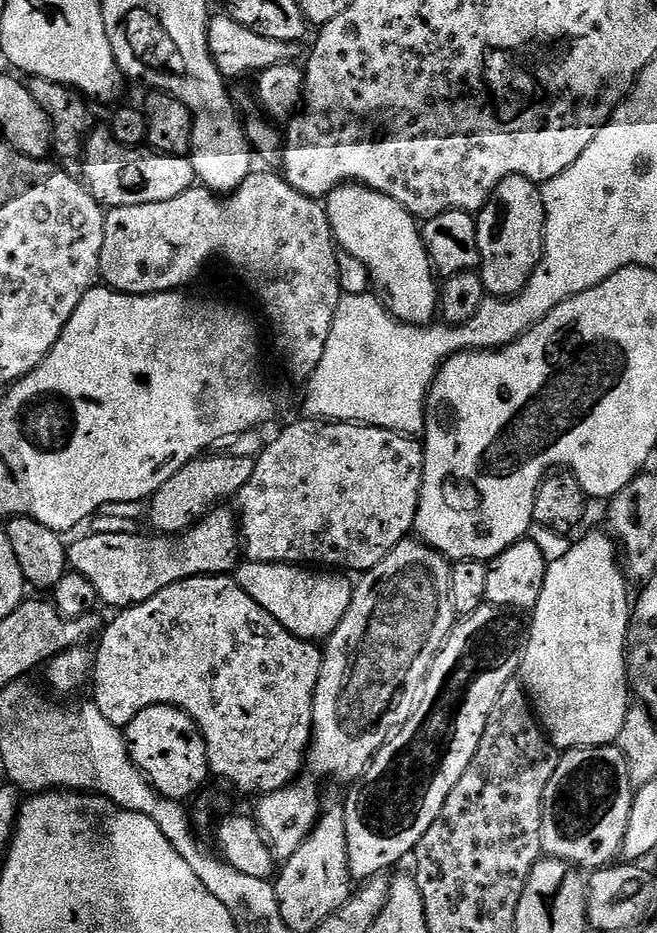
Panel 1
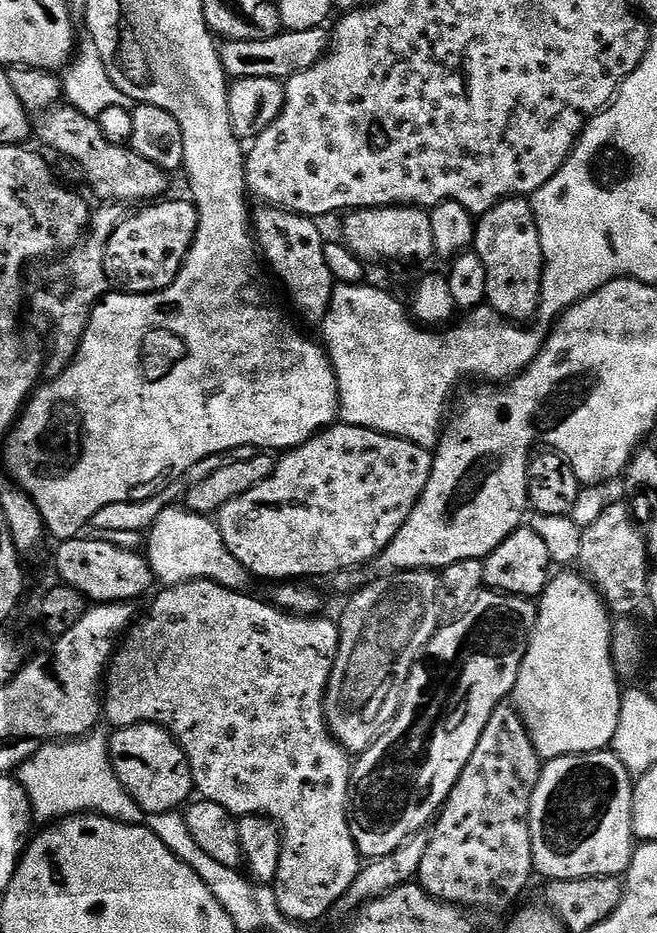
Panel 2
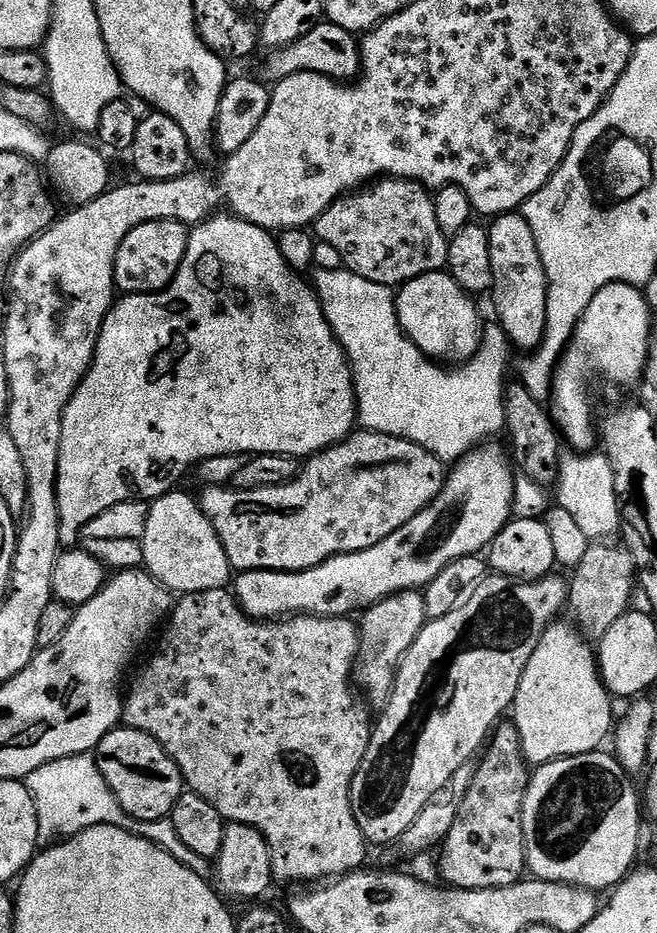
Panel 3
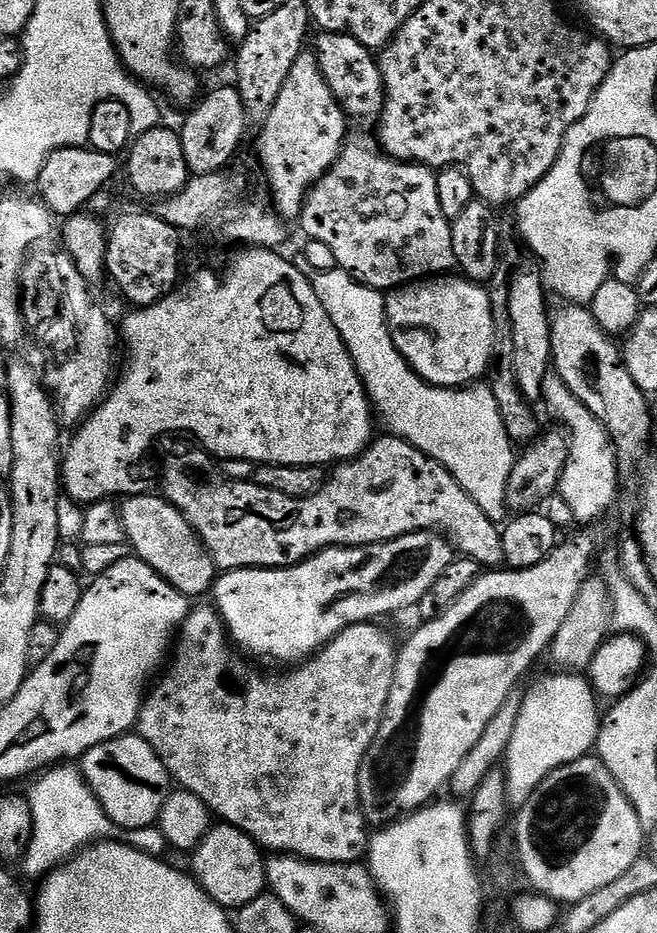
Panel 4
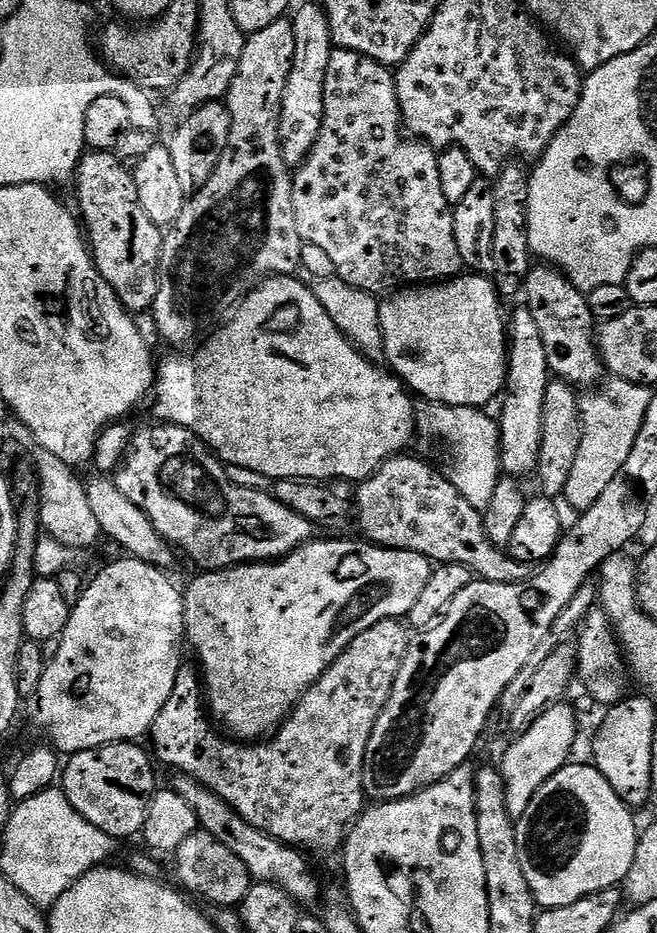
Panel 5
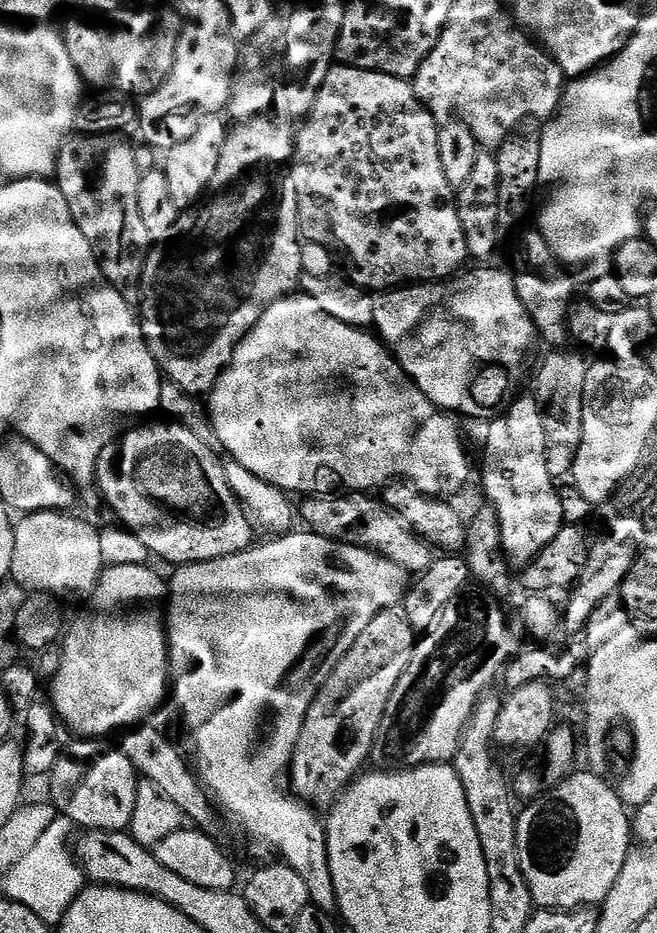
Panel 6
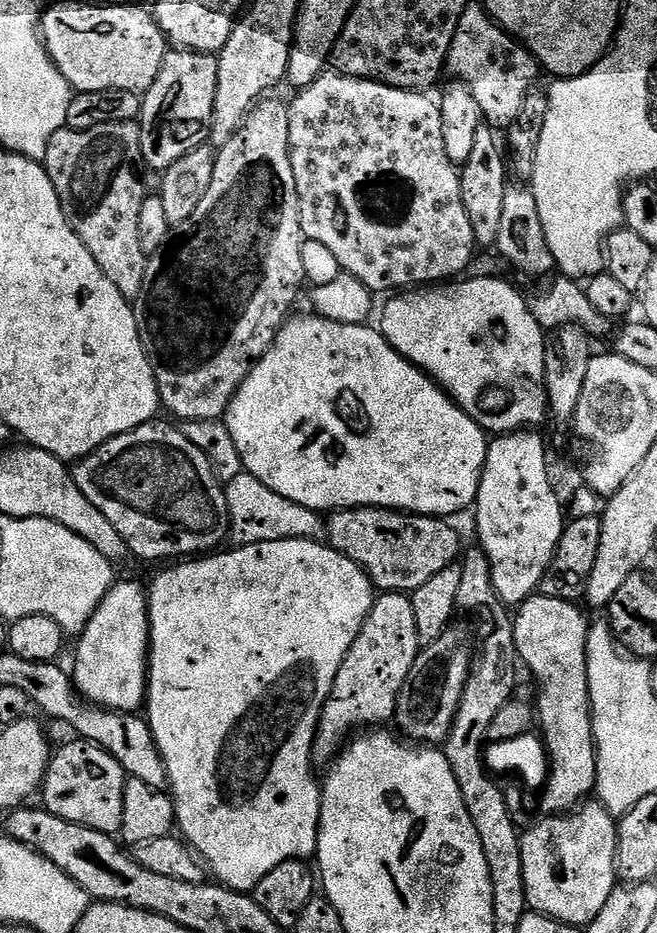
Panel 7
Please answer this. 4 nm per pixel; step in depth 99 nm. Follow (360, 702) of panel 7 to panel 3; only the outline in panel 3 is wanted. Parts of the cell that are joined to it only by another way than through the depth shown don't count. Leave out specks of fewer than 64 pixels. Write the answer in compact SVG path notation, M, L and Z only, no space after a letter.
M219 588L181 595L167 617L167 624L168 629L164 633L163 631L159 633L160 645L157 646L156 653L141 666L140 673L132 680L132 685L130 685L131 680L127 685L124 696L123 727L137 728L155 738L166 750L166 754L174 758L187 791L196 792L206 803L212 804L214 810L218 810L218 814L226 822L254 826L260 831L270 846L272 878L277 885L308 886L313 882L327 882L337 876L344 876L347 872L363 869L370 845L364 839L362 830L358 830L358 822L354 818L352 779L356 777L362 758L366 758L374 720L373 717L368 717L369 709L362 703L361 697L359 695L356 697L352 693L354 665L360 649L360 630L357 621L346 616L303 614L287 618L257 620L240 607L239 600L231 591Z

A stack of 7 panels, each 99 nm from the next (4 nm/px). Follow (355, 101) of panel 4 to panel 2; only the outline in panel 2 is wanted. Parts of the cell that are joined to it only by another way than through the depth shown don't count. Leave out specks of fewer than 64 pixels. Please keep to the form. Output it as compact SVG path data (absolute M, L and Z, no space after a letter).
M327 27L293 32L281 30L267 38L227 41L222 48L222 59L224 70L232 80L274 78L287 81L289 76L297 76L313 68L319 60L328 55L329 51L330 32Z

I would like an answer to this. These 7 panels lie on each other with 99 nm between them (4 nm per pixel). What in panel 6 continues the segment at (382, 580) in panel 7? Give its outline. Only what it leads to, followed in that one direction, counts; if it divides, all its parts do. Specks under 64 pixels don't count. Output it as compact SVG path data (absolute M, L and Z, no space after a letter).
M348 492L344 496L320 496L312 494L301 499L298 504L299 519L304 519L303 527L309 532L333 540L339 544L349 544L368 548L387 560L402 566L409 574L425 572L434 559L431 544L412 531L392 509L384 505L383 499L367 492Z

